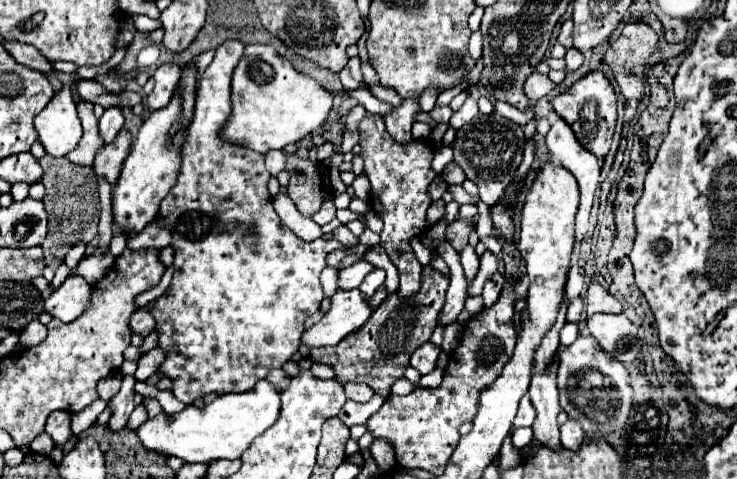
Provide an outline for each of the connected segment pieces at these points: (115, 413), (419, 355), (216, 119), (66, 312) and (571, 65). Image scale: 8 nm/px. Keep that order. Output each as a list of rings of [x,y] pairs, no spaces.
[[[124,375],[124,379],[122,379],[122,389],[120,389],[118,395],[112,397],[112,401],[110,401],[110,405],[112,405],[112,417],[110,417],[108,427],[110,427],[112,431],[124,429],[130,413],[132,413],[134,407],[136,407],[136,403],[134,403],[134,395],[136,395],[134,385],[136,385],[136,377],[134,377],[134,375]]]
[[[424,343],[422,347],[418,347],[418,351],[414,351],[410,363],[414,369],[418,369],[422,375],[426,375],[436,369],[438,353],[440,353],[440,347],[436,347],[434,343]]]
[[[230,39],[224,41],[220,47],[216,47],[216,55],[212,59],[212,63],[208,65],[202,83],[198,87],[198,95],[196,95],[196,109],[194,109],[194,119],[186,131],[186,141],[182,145],[182,169],[178,175],[176,185],[170,189],[170,193],[162,199],[160,203],[160,215],[164,219],[164,223],[170,225],[172,231],[172,247],[174,247],[174,277],[172,277],[172,285],[168,287],[168,291],[156,299],[154,305],[154,319],[156,319],[156,329],[158,329],[158,347],[162,347],[166,351],[166,361],[160,365],[160,371],[174,379],[174,387],[172,393],[186,405],[192,405],[198,399],[204,399],[210,393],[218,393],[218,395],[226,395],[226,393],[242,393],[242,391],[250,391],[250,387],[256,385],[256,381],[264,379],[272,369],[282,367],[300,347],[300,339],[304,333],[304,321],[320,311],[320,301],[324,299],[322,293],[322,285],[320,285],[320,271],[326,267],[326,255],[338,247],[342,247],[336,239],[316,239],[316,241],[304,241],[300,239],[294,231],[290,231],[288,227],[284,227],[280,223],[280,217],[276,215],[274,207],[272,207],[272,197],[268,193],[268,179],[270,173],[264,167],[264,155],[258,151],[250,151],[246,147],[238,147],[238,145],[230,145],[226,141],[222,141],[218,137],[220,125],[228,121],[230,111],[232,111],[232,73],[234,67],[238,65],[238,61],[242,59],[244,53],[244,43],[238,39]]]
[[[76,273],[68,275],[62,287],[56,289],[46,299],[46,311],[64,323],[70,323],[88,309],[92,299],[92,289],[94,285],[90,285],[84,277]]]
[[[570,47],[566,53],[566,67],[568,71],[576,71],[584,63],[584,53],[578,51],[576,47]]]

